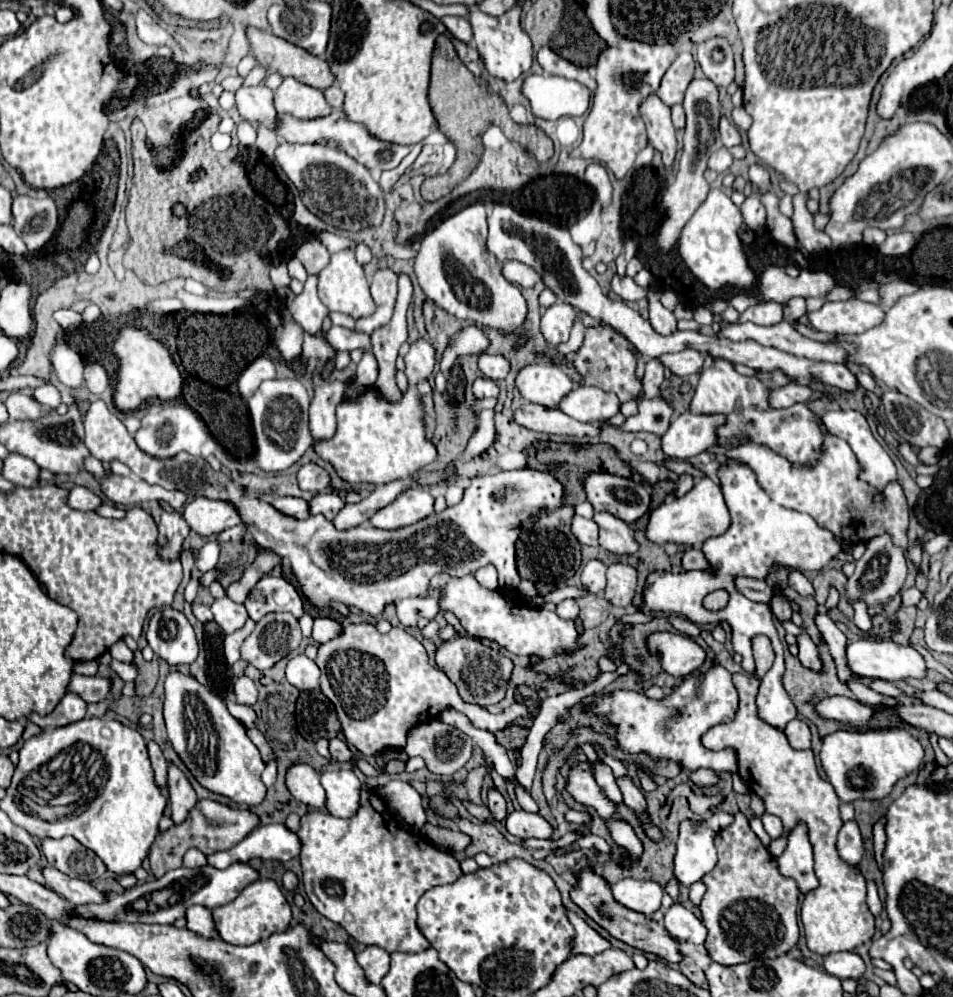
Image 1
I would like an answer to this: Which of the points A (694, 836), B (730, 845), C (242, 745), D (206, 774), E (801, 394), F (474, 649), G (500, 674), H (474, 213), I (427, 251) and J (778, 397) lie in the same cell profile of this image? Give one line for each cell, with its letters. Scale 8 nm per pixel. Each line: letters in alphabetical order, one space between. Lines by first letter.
A
B
C D
E J
F G
H I

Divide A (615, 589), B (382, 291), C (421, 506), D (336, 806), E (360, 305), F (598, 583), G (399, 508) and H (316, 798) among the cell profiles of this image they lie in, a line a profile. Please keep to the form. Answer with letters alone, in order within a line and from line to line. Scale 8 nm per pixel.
A
B
C G
D
E
F
H

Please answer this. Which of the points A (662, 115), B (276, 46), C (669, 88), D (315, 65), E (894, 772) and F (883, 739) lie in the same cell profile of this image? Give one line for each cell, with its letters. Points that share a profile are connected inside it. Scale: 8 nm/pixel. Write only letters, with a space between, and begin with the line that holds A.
A
B D
C
E F

